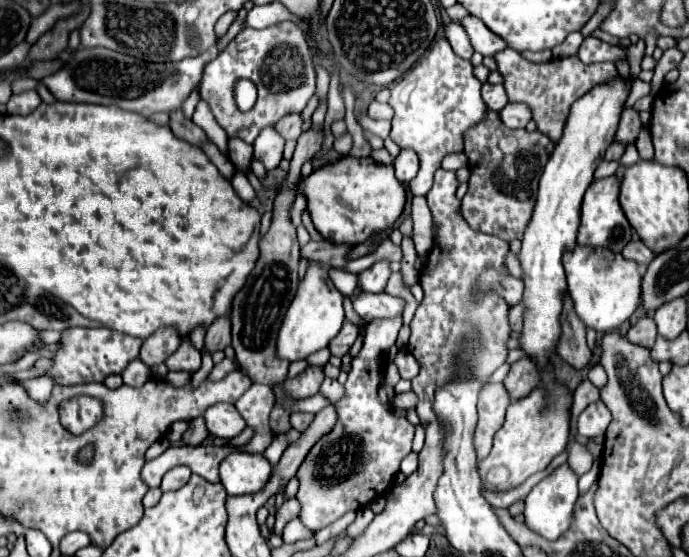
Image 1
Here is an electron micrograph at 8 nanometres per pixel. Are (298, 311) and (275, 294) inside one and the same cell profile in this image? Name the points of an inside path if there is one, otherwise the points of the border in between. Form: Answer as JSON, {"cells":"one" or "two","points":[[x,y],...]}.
{"cells":"two","points":[[289,362],[287,359],[277,356],[277,338],[281,324],[286,316],[286,311],[295,297],[299,281]]}

